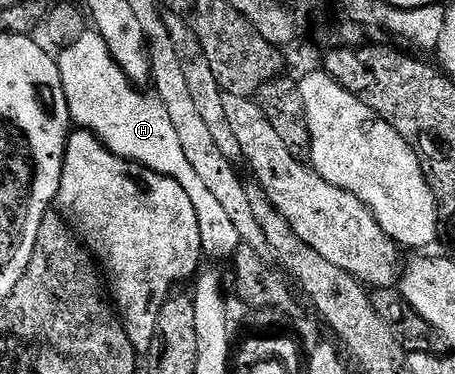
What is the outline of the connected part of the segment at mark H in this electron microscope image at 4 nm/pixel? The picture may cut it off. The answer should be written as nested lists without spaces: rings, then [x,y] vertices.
[[[86,31],[75,43],[61,49],[55,60],[63,79],[70,122],[78,130],[95,134],[115,155],[175,179],[175,183],[191,195],[191,207],[195,207],[199,219],[202,254],[213,261],[228,262],[233,258],[243,244],[239,231],[235,231],[235,223],[231,223],[227,211],[223,211],[223,203],[217,202],[215,195],[207,191],[203,179],[191,168],[161,100],[152,92],[141,93],[145,91],[127,79],[111,51],[107,51],[107,43],[103,43],[95,31]]]

